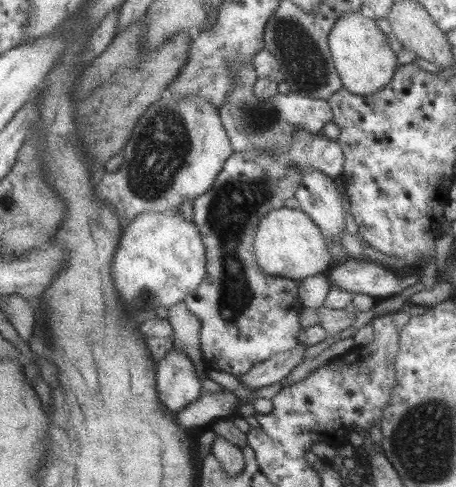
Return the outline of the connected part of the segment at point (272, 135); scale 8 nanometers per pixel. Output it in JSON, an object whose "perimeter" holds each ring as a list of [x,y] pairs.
{"perimeter":[[[229,62],[229,67],[235,72],[234,84],[236,84],[236,87],[232,89],[232,92],[228,93],[225,103],[219,108],[219,115],[234,152],[270,152],[272,149],[282,149],[285,151],[287,146],[291,143],[289,142],[291,134],[296,129],[304,129],[308,132],[317,133],[318,131],[323,130],[322,128],[327,122],[333,120],[332,107],[328,99],[310,98],[308,96],[301,96],[300,94],[290,92],[289,94],[279,93],[264,101],[264,99],[260,99],[260,97],[254,95],[254,84],[259,82],[260,79],[252,64],[241,64],[241,66],[237,66],[235,62]]]}

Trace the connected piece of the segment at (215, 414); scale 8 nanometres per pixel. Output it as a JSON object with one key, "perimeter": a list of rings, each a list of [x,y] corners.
{"perimeter":[[[205,392],[194,402],[175,412],[175,419],[180,429],[209,428],[216,419],[225,418],[236,410],[238,402],[238,396],[234,392]]]}

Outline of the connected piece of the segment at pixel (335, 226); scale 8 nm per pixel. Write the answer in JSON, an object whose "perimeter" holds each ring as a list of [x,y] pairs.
{"perimeter":[[[307,168],[301,177],[295,192],[301,209],[308,213],[327,240],[338,240],[343,245],[342,233],[346,232],[345,208],[333,177],[315,168]]]}

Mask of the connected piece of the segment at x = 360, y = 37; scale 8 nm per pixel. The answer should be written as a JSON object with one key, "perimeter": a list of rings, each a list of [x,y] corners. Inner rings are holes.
{"perimeter":[[[365,9],[346,12],[336,20],[329,33],[329,49],[345,90],[358,96],[376,95],[386,84],[390,84],[398,59],[394,49],[388,45],[388,40]]]}

